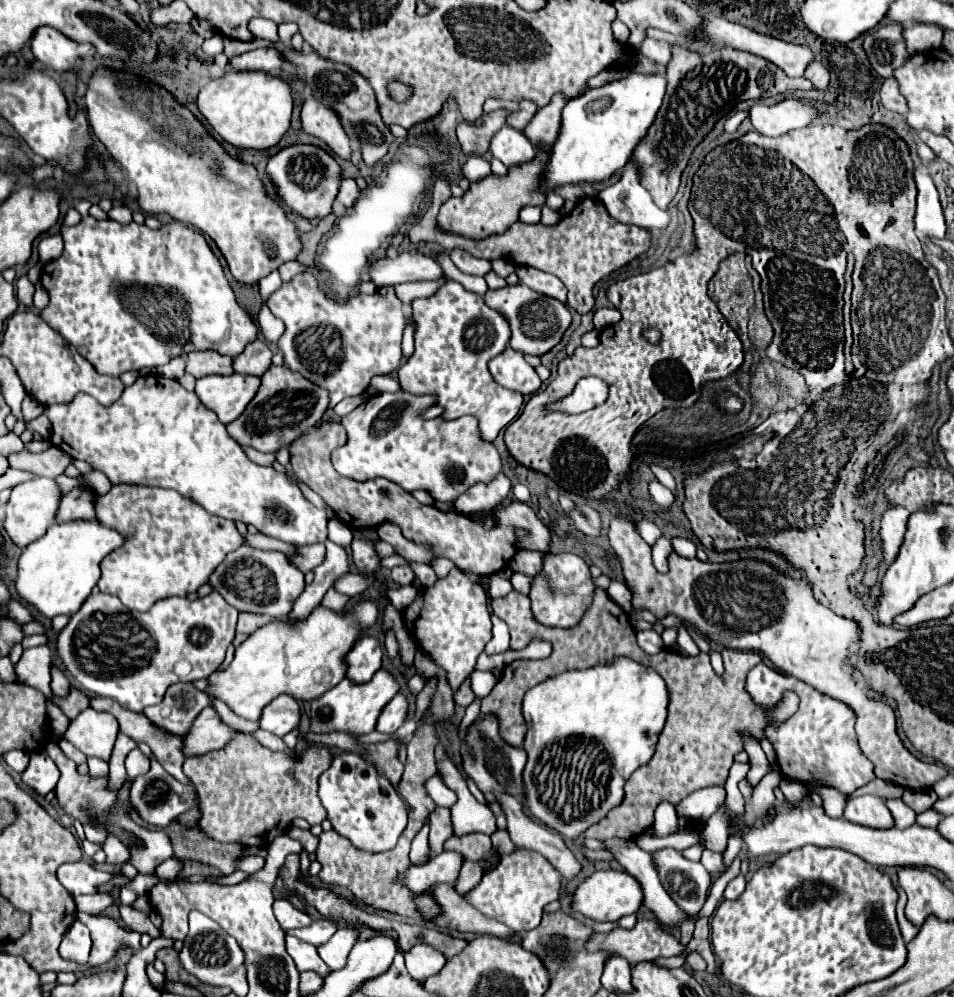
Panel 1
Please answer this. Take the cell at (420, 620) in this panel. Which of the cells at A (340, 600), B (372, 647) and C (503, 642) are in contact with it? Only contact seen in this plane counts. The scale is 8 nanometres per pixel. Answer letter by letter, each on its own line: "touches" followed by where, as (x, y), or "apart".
A: apart
B: apart
C: touches (491, 632)

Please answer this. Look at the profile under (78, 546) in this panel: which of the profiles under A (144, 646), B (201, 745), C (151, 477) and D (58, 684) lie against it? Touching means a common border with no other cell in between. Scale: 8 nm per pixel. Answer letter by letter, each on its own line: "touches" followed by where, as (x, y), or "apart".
A: touches (81, 605)
B: apart
C: apart
D: apart

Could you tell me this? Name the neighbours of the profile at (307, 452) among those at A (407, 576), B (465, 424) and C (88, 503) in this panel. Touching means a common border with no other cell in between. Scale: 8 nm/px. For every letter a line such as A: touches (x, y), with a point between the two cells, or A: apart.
A: apart
B: touches (354, 478)
C: apart

